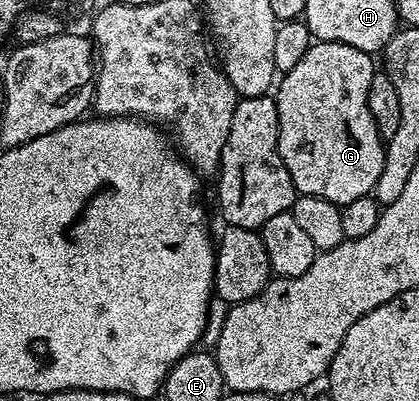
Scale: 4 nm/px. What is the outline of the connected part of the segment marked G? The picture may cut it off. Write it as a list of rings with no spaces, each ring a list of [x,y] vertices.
[[[315,42],[301,56],[301,61],[287,74],[278,79],[277,89],[273,97],[277,104],[277,116],[279,117],[279,151],[281,160],[285,160],[285,168],[289,168],[289,176],[295,185],[296,195],[304,194],[305,196],[321,196],[321,200],[329,200],[334,206],[342,207],[349,204],[349,200],[368,197],[374,191],[377,184],[377,176],[381,176],[383,167],[383,152],[385,149],[384,139],[380,138],[377,128],[373,124],[373,116],[369,116],[369,80],[377,72],[377,66],[374,66],[372,55],[361,52],[357,48],[349,48],[349,44],[337,44],[336,42]]]

